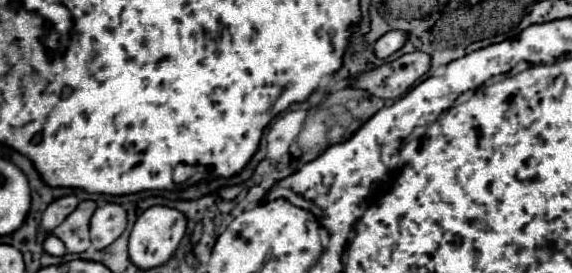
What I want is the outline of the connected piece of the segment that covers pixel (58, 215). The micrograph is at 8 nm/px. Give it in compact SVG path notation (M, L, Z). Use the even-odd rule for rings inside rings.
M74 195L68 197L60 197L56 199L52 205L48 205L48 209L42 215L42 227L44 229L54 229L58 227L74 209L78 207L78 199Z

